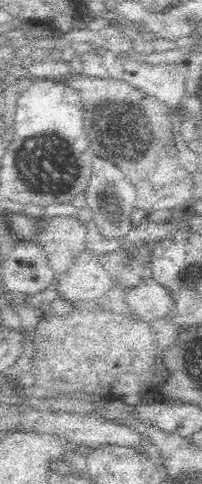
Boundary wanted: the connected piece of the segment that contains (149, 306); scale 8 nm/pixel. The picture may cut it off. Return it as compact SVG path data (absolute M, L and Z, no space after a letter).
M141 281L137 286L133 286L125 292L125 304L129 308L135 306L135 312L141 318L143 316L161 318L161 316L167 316L173 302L171 302L169 292L163 286Z

